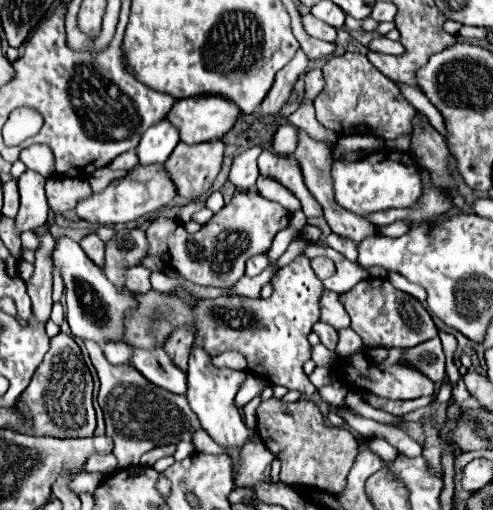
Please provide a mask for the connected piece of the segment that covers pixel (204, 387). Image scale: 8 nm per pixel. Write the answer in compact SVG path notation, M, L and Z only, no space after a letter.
M192 347L190 351L190 361L188 361L188 391L186 397L190 401L192 411L198 415L202 429L222 447L228 449L228 455L232 459L238 457L238 451L254 435L254 431L246 429L240 411L234 403L234 397L238 393L240 383L244 381L246 373L244 371L234 371L234 369L224 369L212 365L212 357L202 349L202 347Z

